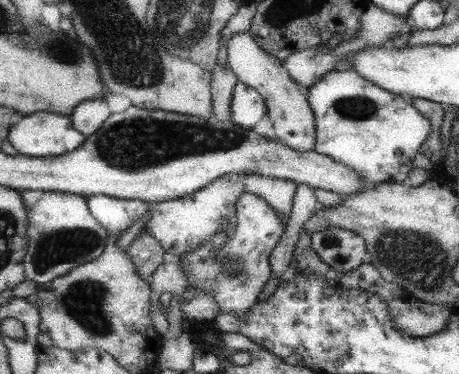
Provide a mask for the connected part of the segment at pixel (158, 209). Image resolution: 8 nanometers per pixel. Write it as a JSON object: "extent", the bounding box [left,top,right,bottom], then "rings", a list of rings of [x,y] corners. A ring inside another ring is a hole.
{"extent":[144,173,297,261],"rings":[[[256,173],[221,176],[213,184],[206,185],[186,199],[148,204],[146,213],[150,215],[150,218],[145,223],[144,229],[159,241],[169,259],[178,261],[178,257],[183,257],[183,253],[193,251],[203,241],[210,241],[214,233],[222,231],[228,236],[233,231],[237,224],[237,198],[243,193],[256,194],[258,197],[264,198],[276,211],[277,216],[281,218],[281,224],[285,225],[290,215],[290,205],[292,205],[292,197],[294,197],[296,187],[297,183],[294,181],[276,179],[276,177],[260,177]],[[222,217],[228,219],[228,222],[221,224],[219,219]]]}

